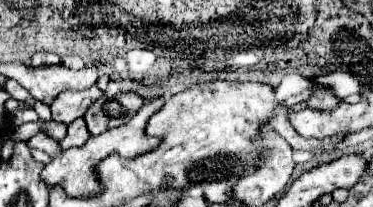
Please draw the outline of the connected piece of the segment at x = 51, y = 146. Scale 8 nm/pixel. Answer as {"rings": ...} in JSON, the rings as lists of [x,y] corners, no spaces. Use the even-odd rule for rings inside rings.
{"rings":[[[38,133],[36,137],[28,139],[28,141],[26,141],[26,145],[28,145],[30,149],[40,149],[40,151],[46,151],[48,155],[54,155],[54,153],[58,151],[58,143],[56,143],[54,139],[50,139],[48,135],[44,135],[44,133]]]}

